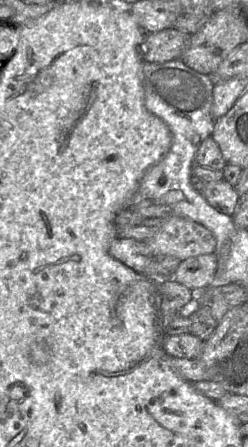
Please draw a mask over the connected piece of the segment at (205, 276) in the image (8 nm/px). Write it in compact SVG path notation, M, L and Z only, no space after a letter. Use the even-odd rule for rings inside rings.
M214 253L180 260L173 279L195 292L209 288L218 268Z

